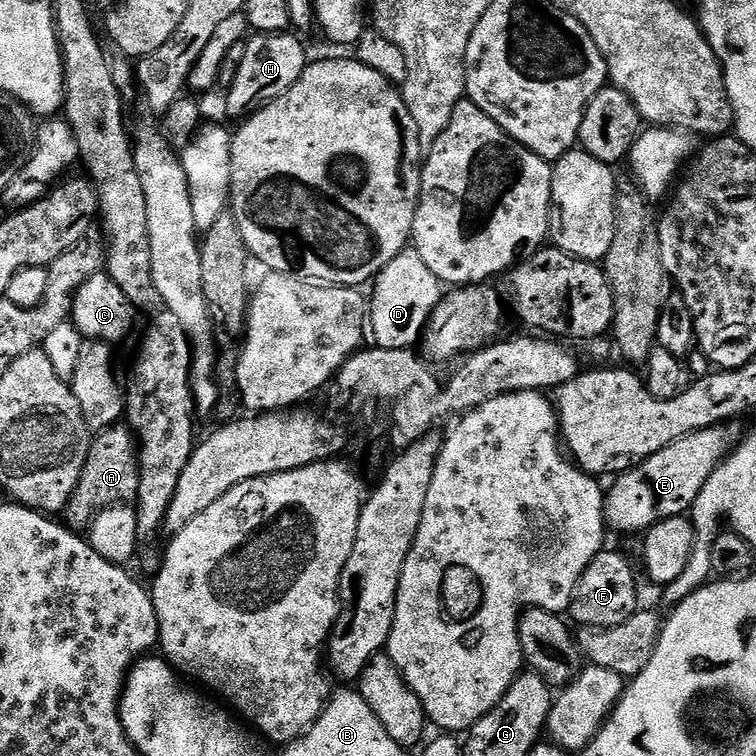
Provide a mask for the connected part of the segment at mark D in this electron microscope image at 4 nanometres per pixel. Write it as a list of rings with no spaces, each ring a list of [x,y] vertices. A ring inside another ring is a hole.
[[[411,246],[405,248],[376,275],[371,288],[372,300],[370,296],[370,303],[366,308],[367,339],[382,350],[411,349],[419,345],[424,327],[442,295],[440,280],[434,270],[430,270],[426,262],[422,262],[422,254],[418,254]]]

